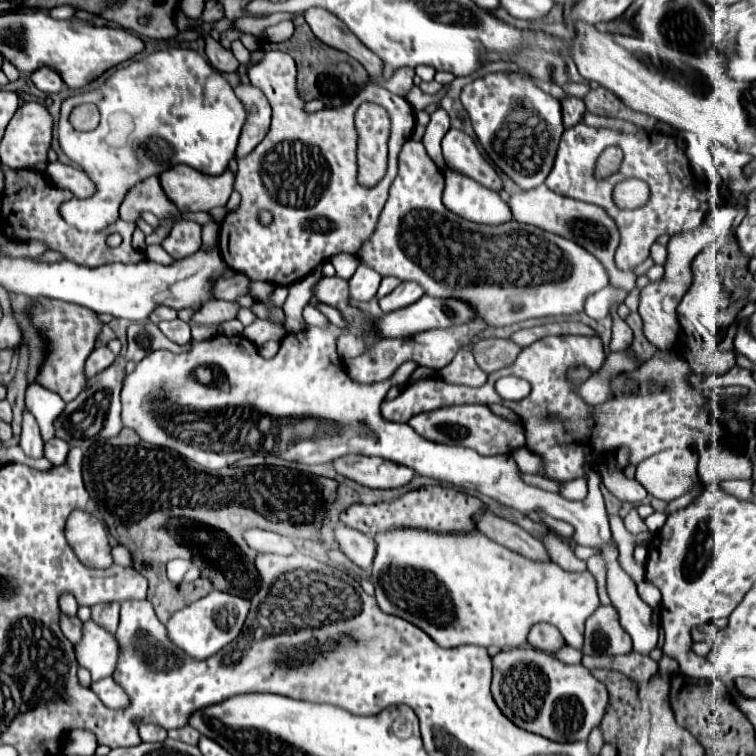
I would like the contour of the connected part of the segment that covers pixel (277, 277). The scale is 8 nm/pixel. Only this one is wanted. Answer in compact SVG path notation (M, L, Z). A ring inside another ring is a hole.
M269 51L269 53L265 53L263 61L257 63L257 65L253 65L253 67L249 69L249 81L251 81L253 85L257 85L257 87L265 93L265 97L269 99L269 103L271 103L271 107L273 107L273 121L271 121L271 129L269 129L269 133L265 135L265 139L263 139L247 157L243 157L243 159L237 161L237 163L239 163L239 173L237 173L237 179L235 179L235 189L237 189L239 195L241 195L241 203L239 203L239 207L237 207L235 211L227 213L227 217L221 221L221 229L219 229L219 249L221 249L221 255L223 255L225 263L227 263L233 271L245 273L245 275L247 275L249 279L253 279L253 281L259 279L259 281L267 281L267 283L275 283L275 285L285 285L285 287L289 287L289 285L301 281L303 277L307 277L307 275L315 269L315 265L321 263L323 259L329 259L329 257L333 257L333 255L337 255L337 253L351 253L351 255L355 255L355 253L359 251L359 245L361 245L361 243L373 233L373 229L375 229L375 221L379 219L379 213L381 213L381 209L383 209L388 198L390 185L398 173L398 155L403 147L403 143L407 141L407 137L411 137L413 127L415 127L413 107L407 103L407 99L403 99L403 97L399 97L399 95L393 95L393 93L387 93L387 89L379 89L379 87L373 85L373 83L369 83L367 89L363 89L363 93L359 93L359 97L355 97L355 101L349 101L347 105L343 105L343 107L339 107L339 109L321 109L319 113L307 115L307 113L303 113L303 103L299 101L299 95L297 95L297 89L295 89L295 75L297 75L297 73L295 73L295 61L293 61L291 55L287 55L287 53L283 53L283 51ZM361 103L377 103L377 105L385 107L387 113L389 113L389 119L391 119L387 172L384 178L379 182L379 185L377 185L377 187L371 187L371 189L361 187L361 185L357 183L358 136L353 119L355 119L355 111L359 109ZM261 211L269 211L269 213L273 215L273 221L271 221L269 225L263 225L263 223L259 221L259 213L261 213Z

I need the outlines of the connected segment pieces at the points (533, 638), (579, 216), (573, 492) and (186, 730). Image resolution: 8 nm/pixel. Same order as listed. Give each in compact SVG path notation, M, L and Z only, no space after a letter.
M535 623L529 631L527 641L535 649L541 649L541 651L547 651L547 653L555 653L557 649L561 649L565 645L561 633L549 623Z
M539 185L531 191L511 195L509 207L513 211L513 217L519 223L535 225L539 229L545 229L545 231L557 233L561 237L567 237L571 241L577 241L591 255L595 255L603 263L603 267L607 269L609 277L613 277L613 257L615 257L615 249L617 249L615 221L611 221L611 217L601 207L563 197L559 193L553 193L547 185Z
M579 477L579 479L571 479L571 481L559 481L559 495L571 501L581 501L587 495L587 479Z
M181 727L181 729L173 729L173 731L169 731L169 737L171 739L177 739L177 741L185 741L185 743L191 743L191 745L197 745L197 741L199 741L199 733L195 731L195 729L191 729L191 727Z

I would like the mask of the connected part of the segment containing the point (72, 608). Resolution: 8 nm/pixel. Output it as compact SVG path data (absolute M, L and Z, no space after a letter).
M63 593L63 595L59 595L59 601L61 601L61 609L67 613L67 615L75 615L77 613L77 601L75 601L75 597L69 593Z

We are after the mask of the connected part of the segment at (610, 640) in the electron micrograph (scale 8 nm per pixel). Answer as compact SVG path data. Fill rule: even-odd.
M599 605L585 623L585 655L623 655L631 651L631 637L621 627L613 605Z

